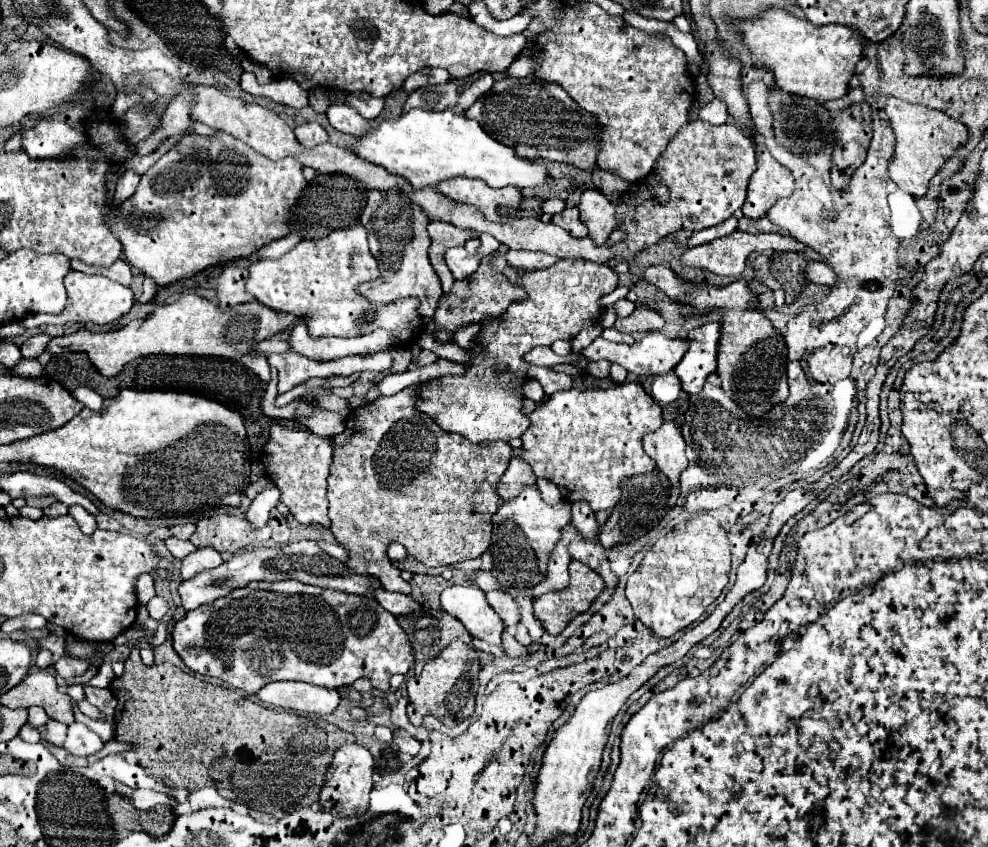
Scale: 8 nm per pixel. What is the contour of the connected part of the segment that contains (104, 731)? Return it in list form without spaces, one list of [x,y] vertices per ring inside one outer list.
[[[72,700],[72,708],[74,708],[74,718],[76,721],[86,724],[92,731],[96,732],[104,742],[114,737],[114,726],[104,720],[92,720],[80,712],[78,704]]]

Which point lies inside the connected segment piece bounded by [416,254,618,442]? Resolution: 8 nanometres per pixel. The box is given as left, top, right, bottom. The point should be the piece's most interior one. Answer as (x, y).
(484, 404)

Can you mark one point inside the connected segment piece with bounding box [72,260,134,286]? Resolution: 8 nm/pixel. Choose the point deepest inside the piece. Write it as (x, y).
(120, 271)

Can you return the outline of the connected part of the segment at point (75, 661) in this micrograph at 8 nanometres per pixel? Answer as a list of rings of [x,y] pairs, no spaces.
[[[62,656],[56,664],[54,664],[58,676],[62,678],[74,678],[74,676],[82,676],[88,670],[88,660],[86,658],[74,658],[74,656]]]

